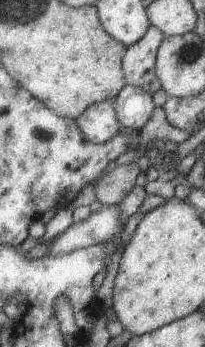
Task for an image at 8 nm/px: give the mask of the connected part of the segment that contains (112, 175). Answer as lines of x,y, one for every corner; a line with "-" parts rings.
142,160
131,164
113,165
96,183
98,201
106,206
118,206
136,186
137,177
143,170

